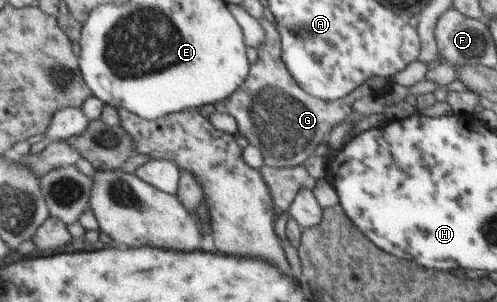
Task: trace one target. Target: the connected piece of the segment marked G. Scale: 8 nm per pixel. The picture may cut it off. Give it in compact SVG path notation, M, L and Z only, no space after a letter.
M263 17L259 20L265 42L257 48L259 59L250 66L246 82L226 100L215 103L216 112L229 114L236 118L239 133L247 139L249 145L261 148L263 163L271 168L290 168L304 165L305 160L313 155L320 143L329 138L333 126L344 121L345 116L351 114L353 102L377 94L379 90L385 94L387 80L372 77L338 100L321 100L307 94L303 88L291 77L287 66L283 63L281 36L276 28Z

